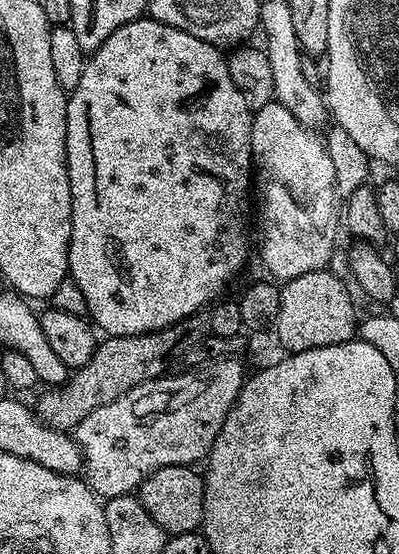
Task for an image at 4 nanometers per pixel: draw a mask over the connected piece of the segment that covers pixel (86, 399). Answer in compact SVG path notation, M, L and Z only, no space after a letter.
M200 312L181 320L164 330L154 330L137 336L104 337L96 345L89 364L74 371L61 386L48 389L47 394L39 398L37 413L39 419L55 430L74 431L76 426L101 404L116 402L125 392L137 388L142 382L152 382L168 373L167 365L171 362L175 350L191 350L198 347L206 338L212 337L211 315Z

